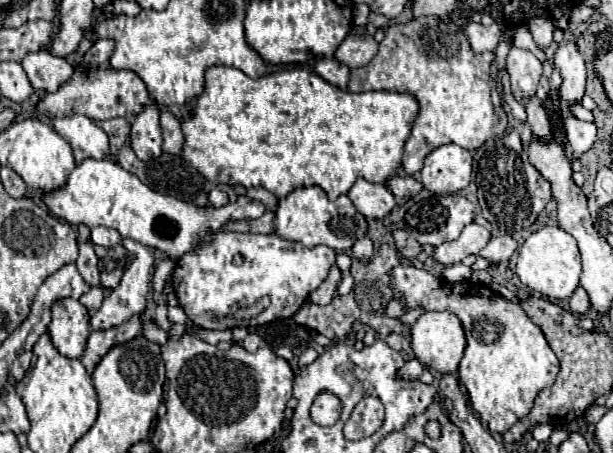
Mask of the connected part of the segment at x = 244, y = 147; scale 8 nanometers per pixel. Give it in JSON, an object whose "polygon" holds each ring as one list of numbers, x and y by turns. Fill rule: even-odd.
{"polygon":[[211,66,205,72,205,88,191,112,181,120,185,144,181,158,191,162,199,174,215,184,241,184,265,188,277,198,287,198,295,188,321,186,329,200,347,194,357,178,383,184,401,166,403,146,411,132,419,104,411,94,401,92,347,92,303,68,265,74,257,80,237,68]]}

